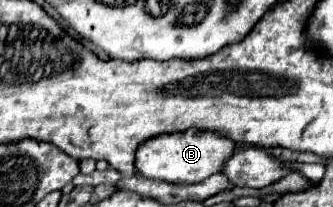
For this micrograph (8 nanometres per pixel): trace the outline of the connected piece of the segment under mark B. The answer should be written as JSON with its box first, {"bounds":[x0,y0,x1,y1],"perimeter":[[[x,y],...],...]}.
{"bounds":[136,128,234,182],"perimeter":[[[190,128],[178,134],[162,134],[146,140],[136,152],[136,168],[144,178],[166,180],[166,182],[200,182],[212,174],[224,170],[226,160],[234,154],[234,142],[228,136],[220,136],[212,130]]]}

